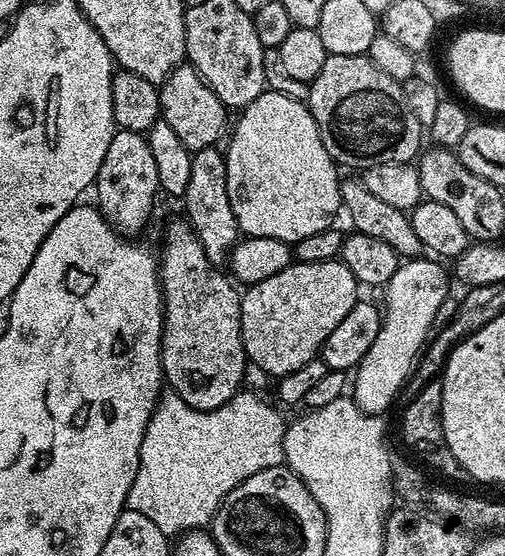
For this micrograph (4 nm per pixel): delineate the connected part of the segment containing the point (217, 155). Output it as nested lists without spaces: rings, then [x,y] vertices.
[[[206,147],[192,154],[190,180],[182,197],[186,210],[185,217],[204,246],[210,261],[220,264],[240,238],[238,223],[232,212],[231,199],[228,198],[227,164],[225,155],[214,147]]]

